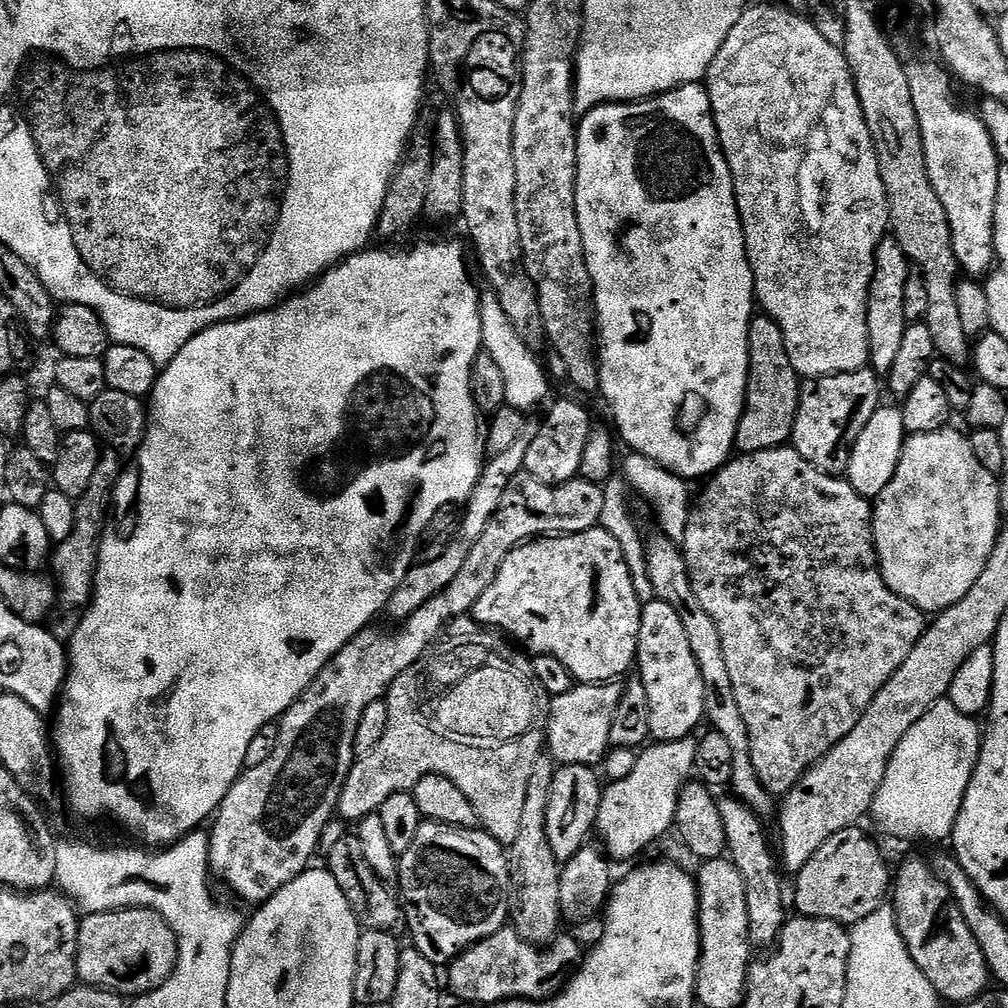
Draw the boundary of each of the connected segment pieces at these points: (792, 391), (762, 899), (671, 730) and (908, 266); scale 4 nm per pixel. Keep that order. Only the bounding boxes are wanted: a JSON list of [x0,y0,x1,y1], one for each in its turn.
[[736,314,802,453],[720,799,786,949],[635,600,706,744],[868,235,914,374]]

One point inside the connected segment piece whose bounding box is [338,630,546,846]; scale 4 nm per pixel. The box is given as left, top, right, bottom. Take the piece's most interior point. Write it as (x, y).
(479, 730)

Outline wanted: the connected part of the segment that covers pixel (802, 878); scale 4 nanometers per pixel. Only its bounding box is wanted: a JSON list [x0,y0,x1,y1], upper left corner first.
[795,827,894,926]

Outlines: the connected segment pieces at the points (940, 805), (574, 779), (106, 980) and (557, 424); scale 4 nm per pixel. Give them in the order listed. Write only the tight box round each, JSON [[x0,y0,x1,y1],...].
[[871,699,982,840],[546,764,604,861],[76,908,179,998],[524,400,594,484]]

